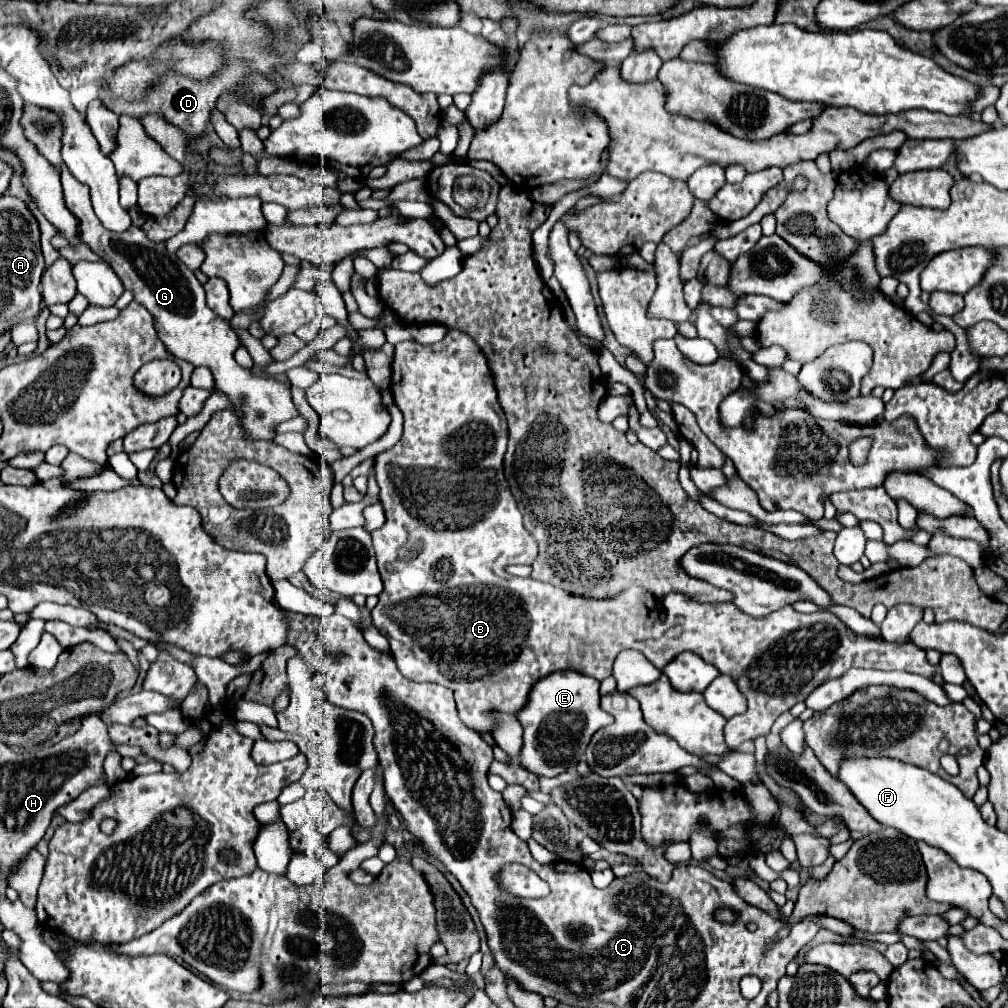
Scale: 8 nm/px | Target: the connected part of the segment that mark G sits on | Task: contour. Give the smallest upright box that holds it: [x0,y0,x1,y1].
[61,167,297,439]

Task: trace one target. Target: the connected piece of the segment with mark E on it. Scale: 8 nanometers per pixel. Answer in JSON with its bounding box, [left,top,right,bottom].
[517,671,613,777]

